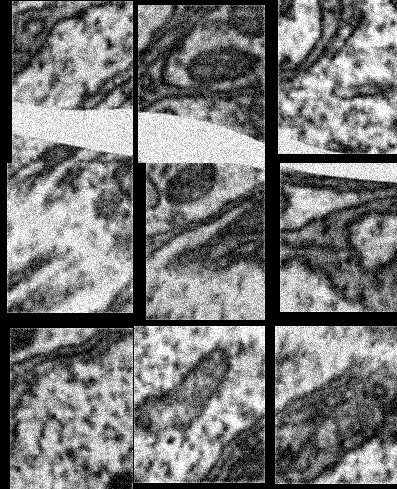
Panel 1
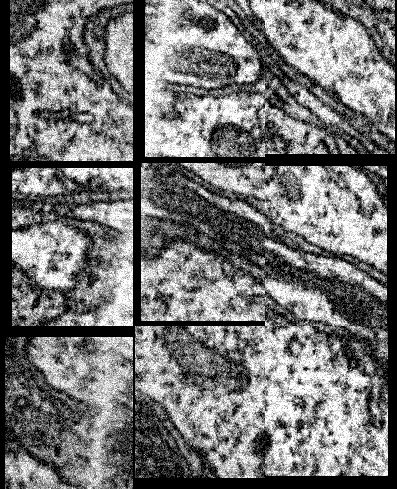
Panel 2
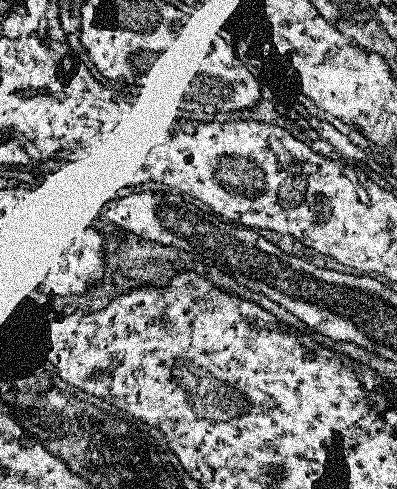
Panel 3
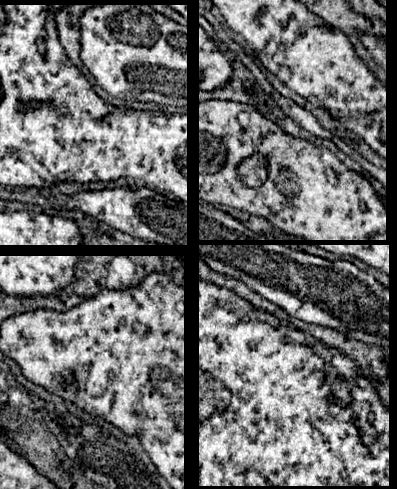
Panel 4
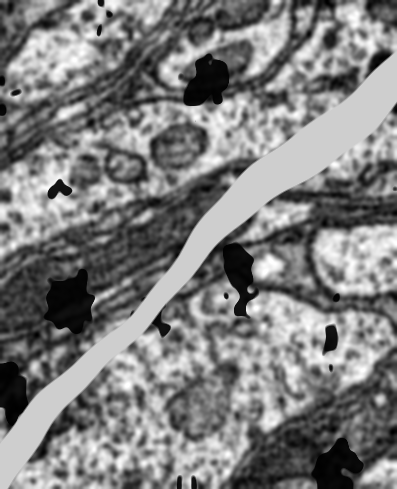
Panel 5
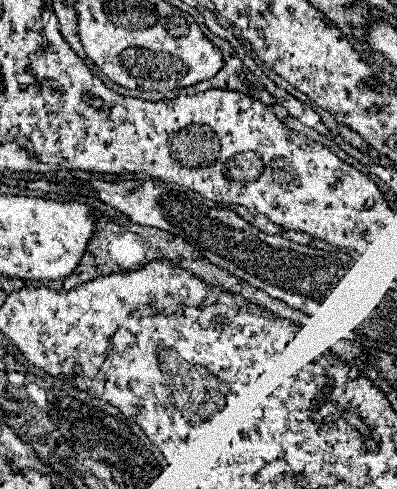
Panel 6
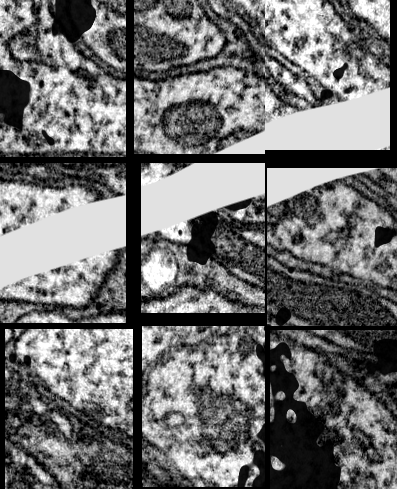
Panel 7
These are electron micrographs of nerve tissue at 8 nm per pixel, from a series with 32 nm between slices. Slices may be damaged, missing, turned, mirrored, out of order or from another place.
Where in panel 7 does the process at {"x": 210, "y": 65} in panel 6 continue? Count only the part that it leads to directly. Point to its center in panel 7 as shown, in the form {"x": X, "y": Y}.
{"x": 141, "y": 22}

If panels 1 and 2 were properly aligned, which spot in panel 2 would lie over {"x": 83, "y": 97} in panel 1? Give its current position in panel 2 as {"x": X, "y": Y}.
{"x": 336, "y": 94}

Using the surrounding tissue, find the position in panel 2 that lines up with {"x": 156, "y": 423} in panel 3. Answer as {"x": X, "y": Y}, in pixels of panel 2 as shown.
{"x": 154, "y": 398}

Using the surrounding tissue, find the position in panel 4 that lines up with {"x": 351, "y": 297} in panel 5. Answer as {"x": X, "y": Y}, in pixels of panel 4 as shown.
{"x": 40, "y": 297}

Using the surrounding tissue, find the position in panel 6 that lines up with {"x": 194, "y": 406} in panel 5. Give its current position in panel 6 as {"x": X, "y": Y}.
{"x": 202, "y": 387}

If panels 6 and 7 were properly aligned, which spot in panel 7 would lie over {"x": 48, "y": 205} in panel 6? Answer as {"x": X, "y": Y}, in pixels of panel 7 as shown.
{"x": 44, "y": 190}

